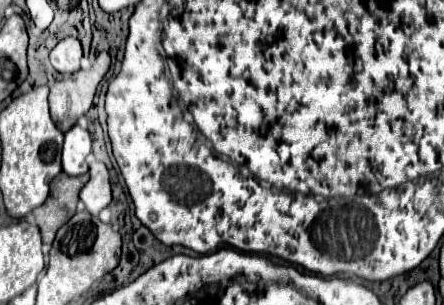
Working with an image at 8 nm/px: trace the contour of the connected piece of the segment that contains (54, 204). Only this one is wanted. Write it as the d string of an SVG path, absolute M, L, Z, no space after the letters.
M64 172L58 174L58 178L54 178L50 186L48 200L32 210L34 222L42 232L44 252L50 250L58 228L76 212L78 194L86 182L88 182L88 174L84 176L68 176Z

